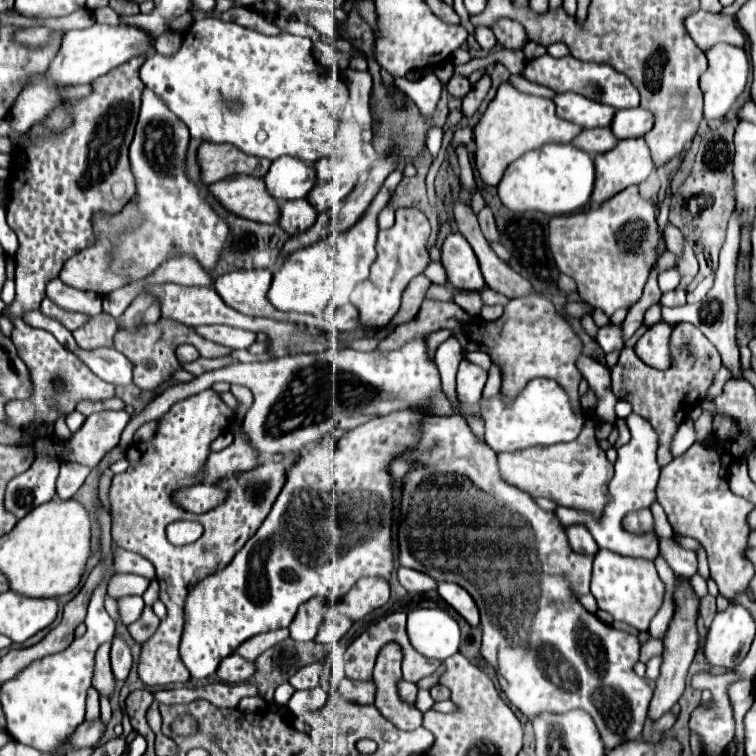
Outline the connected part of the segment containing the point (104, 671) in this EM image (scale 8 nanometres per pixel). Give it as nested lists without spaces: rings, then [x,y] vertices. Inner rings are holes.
[[[106,642],[104,646],[100,646],[100,650],[96,650],[96,658],[94,658],[94,688],[104,692],[106,696],[110,696],[114,692],[114,676],[110,670],[110,644]]]

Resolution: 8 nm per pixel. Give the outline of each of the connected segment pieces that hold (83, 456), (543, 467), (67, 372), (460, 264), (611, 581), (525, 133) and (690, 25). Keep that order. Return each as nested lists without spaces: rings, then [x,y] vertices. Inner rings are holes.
[[[108,410],[88,416],[82,428],[76,430],[68,440],[68,460],[94,468],[104,458],[104,454],[118,444],[120,434],[128,422],[130,414],[126,410]]]
[[[588,412],[584,430],[580,438],[576,438],[576,442],[536,446],[520,452],[498,454],[500,474],[504,476],[504,480],[528,492],[530,496],[544,496],[556,502],[558,506],[588,510],[594,518],[600,518],[600,514],[608,506],[608,482],[612,480],[614,466],[608,462],[604,450],[598,448],[598,442],[594,436],[596,422],[598,422],[598,416],[594,414],[592,418],[592,414]]]
[[[10,318],[14,322],[12,342],[28,366],[28,372],[32,374],[32,398],[28,400],[9,401],[6,404],[6,418],[10,428],[28,428],[32,422],[56,422],[60,414],[70,414],[80,400],[106,400],[116,394],[116,388],[104,380],[100,380],[92,370],[88,370],[82,360],[68,352],[50,332],[36,330],[28,326],[22,318]],[[54,382],[62,382],[62,392],[56,390]]]
[[[452,232],[446,236],[442,246],[442,266],[446,270],[448,284],[458,290],[480,292],[486,286],[478,266],[478,258],[460,232]]]
[[[600,550],[594,558],[592,572],[592,596],[598,600],[598,608],[614,616],[614,620],[628,622],[634,628],[648,628],[648,622],[662,606],[662,582],[652,562],[618,556],[608,550]]]
[[[510,82],[500,84],[496,98],[488,104],[480,122],[474,126],[474,142],[476,142],[476,170],[488,186],[498,186],[506,166],[520,158],[524,152],[540,148],[544,144],[568,144],[582,132],[580,126],[566,122],[556,116],[554,102],[548,98],[538,98],[530,94],[518,92]]]
[[[698,10],[686,18],[686,28],[688,28],[692,40],[702,50],[710,48],[716,42],[726,42],[726,44],[740,46],[740,48],[746,42],[742,30],[736,26],[732,16],[722,16],[722,14]]]

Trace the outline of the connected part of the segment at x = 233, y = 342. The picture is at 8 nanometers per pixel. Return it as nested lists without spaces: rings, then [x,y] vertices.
[[[198,326],[196,332],[208,340],[212,340],[212,342],[230,346],[234,350],[248,348],[256,340],[254,332],[232,328],[232,326]]]

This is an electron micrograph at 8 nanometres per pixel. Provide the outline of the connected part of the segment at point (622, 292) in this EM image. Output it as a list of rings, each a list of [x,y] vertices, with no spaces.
[[[628,186],[626,190],[618,192],[614,198],[610,198],[598,208],[590,208],[586,212],[578,212],[570,216],[554,216],[550,220],[548,242],[560,272],[576,280],[580,298],[592,304],[594,308],[600,308],[606,316],[612,316],[618,308],[624,308],[640,300],[646,278],[656,260],[654,248],[658,246],[658,236],[660,234],[654,216],[654,204],[640,198],[638,186]]]

